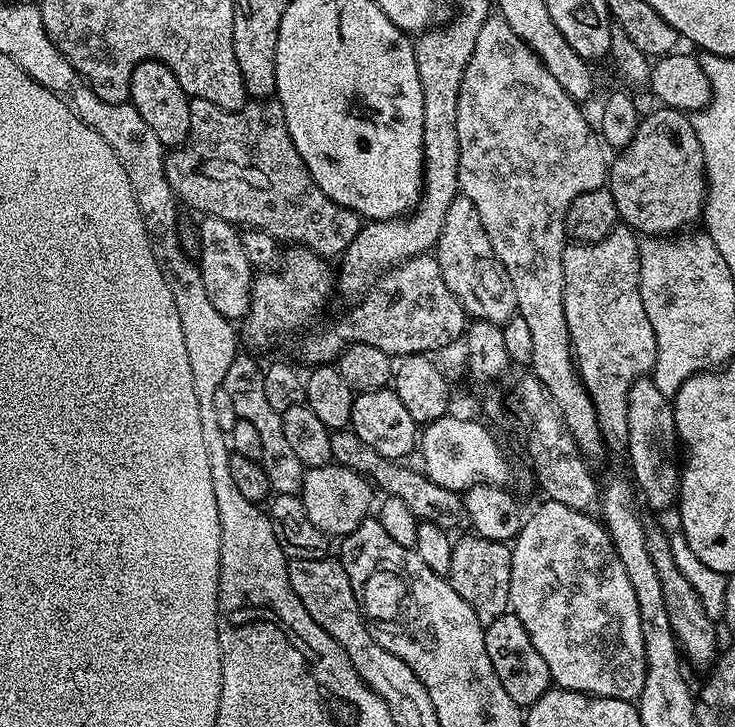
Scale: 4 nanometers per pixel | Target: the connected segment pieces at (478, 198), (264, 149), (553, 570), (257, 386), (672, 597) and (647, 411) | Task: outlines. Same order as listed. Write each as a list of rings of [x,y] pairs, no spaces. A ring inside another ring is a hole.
[[[498,14],[489,15],[482,30],[478,30],[474,52],[458,90],[460,192],[474,202],[474,210],[478,210],[482,226],[486,226],[486,234],[490,234],[490,246],[494,246],[494,254],[498,254],[506,274],[510,274],[510,282],[514,282],[517,313],[526,318],[534,345],[531,375],[548,392],[552,405],[560,412],[568,433],[581,452],[585,457],[593,458],[605,451],[606,445],[600,434],[598,414],[586,386],[576,373],[576,361],[572,359],[570,330],[566,326],[562,254],[566,247],[564,223],[570,202],[574,202],[578,194],[586,194],[586,190],[605,187],[610,164],[607,159],[604,161],[606,148],[597,129],[588,125],[580,108],[583,107],[562,90],[554,74],[542,66],[534,50],[506,26],[504,19]]]
[[[195,98],[189,99],[188,105],[190,106],[190,134],[188,135],[188,139],[179,148],[171,149],[164,158],[166,178],[174,190],[177,201],[181,205],[189,204],[193,209],[188,208],[193,213],[200,212],[199,214],[203,214],[204,216],[222,218],[226,222],[237,226],[254,228],[258,232],[265,232],[285,245],[309,248],[314,254],[325,258],[333,258],[332,256],[339,257],[346,250],[346,246],[350,246],[350,242],[354,242],[354,234],[358,234],[358,230],[362,227],[361,217],[357,216],[355,212],[351,212],[348,208],[342,207],[338,202],[334,202],[320,189],[318,182],[314,182],[314,178],[310,174],[306,162],[302,162],[302,158],[290,138],[290,130],[286,126],[286,118],[284,117],[284,111],[279,100],[269,98],[259,102],[248,102],[245,103],[243,108],[239,108],[233,112],[214,106],[214,102],[206,102],[205,100],[197,100]]]
[[[545,499],[543,503],[544,505],[529,520],[527,517],[523,521],[520,534],[511,545],[512,573],[510,574],[510,598],[508,599],[510,611],[518,618],[518,622],[522,622],[522,626],[526,626],[526,634],[530,634],[530,642],[534,642],[534,650],[542,654],[542,659],[545,660],[546,667],[550,670],[555,687],[585,692],[588,696],[639,701],[642,686],[646,686],[646,650],[642,638],[642,622],[638,614],[638,598],[634,594],[634,586],[630,586],[630,578],[626,578],[626,566],[622,566],[608,532],[597,517],[587,516],[578,510],[570,510],[570,506],[562,506],[562,502]]]
[[[238,354],[234,358],[234,362],[230,362],[230,370],[226,370],[223,388],[226,390],[226,394],[230,394],[237,417],[253,423],[255,429],[258,430],[262,442],[262,458],[259,462],[266,470],[272,492],[277,496],[282,494],[297,495],[304,481],[306,470],[302,466],[302,462],[298,462],[294,449],[286,442],[280,413],[274,410],[274,406],[270,406],[270,401],[266,398],[262,364],[259,364],[252,356]]]
[[[649,531],[646,546],[650,550],[650,562],[654,562],[654,570],[658,570],[658,582],[662,582],[662,594],[666,598],[666,614],[670,614],[672,633],[676,635],[676,642],[680,646],[683,659],[696,668],[711,669],[718,659],[716,652],[717,625],[703,610],[698,594],[690,586],[671,554],[669,533]],[[689,660],[689,661],[688,661]]]
[[[641,378],[630,386],[628,395],[628,446],[626,457],[632,463],[631,479],[637,493],[644,495],[644,500],[660,512],[677,503],[680,495],[681,461],[678,459],[678,437],[674,410],[669,397],[654,386],[651,378]]]

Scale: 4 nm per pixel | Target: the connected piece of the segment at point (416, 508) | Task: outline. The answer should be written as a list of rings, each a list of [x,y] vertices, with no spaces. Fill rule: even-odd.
[[[351,427],[337,428],[332,432],[330,454],[333,461],[342,465],[343,468],[349,468],[367,476],[379,491],[381,488],[384,496],[402,498],[406,502],[406,506],[410,506],[410,510],[416,515],[417,520],[436,523],[447,530],[453,530],[460,523],[462,525],[465,523],[466,517],[461,493],[451,492],[438,486],[430,477],[425,476],[423,471],[416,469],[415,472],[414,469],[407,468],[407,463],[384,460],[371,446],[366,446],[366,442],[362,442],[362,438],[358,438],[358,434],[354,434]]]

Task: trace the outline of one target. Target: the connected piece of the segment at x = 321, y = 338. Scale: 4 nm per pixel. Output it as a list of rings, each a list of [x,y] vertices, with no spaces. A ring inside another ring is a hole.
[[[432,254],[415,256],[412,260],[403,260],[401,264],[389,268],[378,277],[359,303],[350,308],[352,309],[345,316],[338,317],[329,328],[316,328],[309,336],[301,338],[299,359],[305,365],[331,364],[349,344],[378,346],[378,350],[387,352],[393,358],[436,354],[439,348],[450,347],[456,339],[457,343],[466,332],[464,308],[456,296],[450,294],[450,286],[446,286],[446,278],[442,278],[442,270]]]

